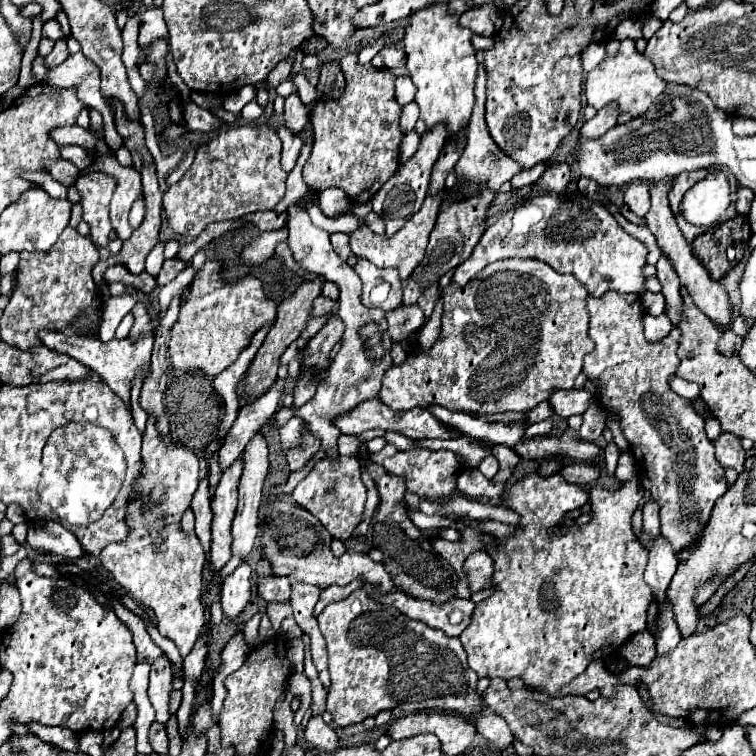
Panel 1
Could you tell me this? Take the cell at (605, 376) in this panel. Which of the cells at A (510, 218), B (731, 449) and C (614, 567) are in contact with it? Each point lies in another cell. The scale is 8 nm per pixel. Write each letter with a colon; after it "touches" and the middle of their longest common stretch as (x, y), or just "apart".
A: touches (616, 293)
B: touches (716, 457)
C: touches (640, 483)

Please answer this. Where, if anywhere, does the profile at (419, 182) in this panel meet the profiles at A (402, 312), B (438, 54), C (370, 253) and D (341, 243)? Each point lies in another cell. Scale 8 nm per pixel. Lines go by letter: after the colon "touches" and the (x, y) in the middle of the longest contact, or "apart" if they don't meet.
A: apart
B: touches (439, 124)
C: touches (409, 218)
D: apart

